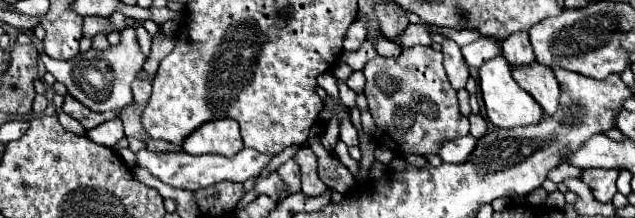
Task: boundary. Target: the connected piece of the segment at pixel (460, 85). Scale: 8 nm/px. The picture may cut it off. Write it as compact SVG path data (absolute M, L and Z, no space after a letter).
M446 39L442 43L442 53L444 53L444 69L448 73L452 89L462 91L466 87L470 73L468 73L468 65L460 53L460 47L452 39Z

